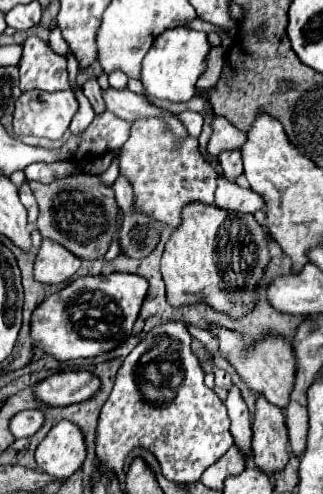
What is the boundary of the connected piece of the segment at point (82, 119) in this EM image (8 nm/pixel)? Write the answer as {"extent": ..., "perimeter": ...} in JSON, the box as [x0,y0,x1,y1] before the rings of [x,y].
{"extent":[69,86,95,134],"perimeter":[[[77,86],[74,91],[79,102],[79,110],[73,117],[69,129],[72,134],[81,134],[81,132],[84,132],[85,128],[87,128],[94,119],[95,112],[89,100],[83,94],[82,88]]]}

